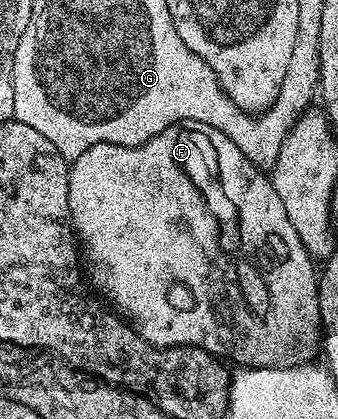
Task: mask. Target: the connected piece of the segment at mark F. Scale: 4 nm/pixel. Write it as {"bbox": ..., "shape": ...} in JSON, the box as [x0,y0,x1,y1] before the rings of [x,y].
{"bbox":[68,121,322,369],"shape":[[[177,121],[175,125],[168,126],[164,131],[160,131],[160,135],[148,139],[142,145],[96,143],[88,147],[88,151],[84,151],[84,155],[77,157],[70,165],[68,207],[89,284],[133,325],[148,343],[158,345],[161,349],[177,345],[200,347],[213,357],[225,359],[227,362],[235,361],[235,366],[248,369],[282,369],[288,363],[301,362],[305,358],[302,356],[309,349],[314,349],[317,345],[319,348],[322,316],[318,302],[319,274],[316,269],[314,273],[316,261],[310,257],[292,227],[271,178],[254,166],[246,158],[244,151],[240,151],[240,147],[236,147],[236,143],[232,143],[232,139],[224,135],[224,131],[216,131],[216,127],[208,127],[208,123],[199,121]]]}

